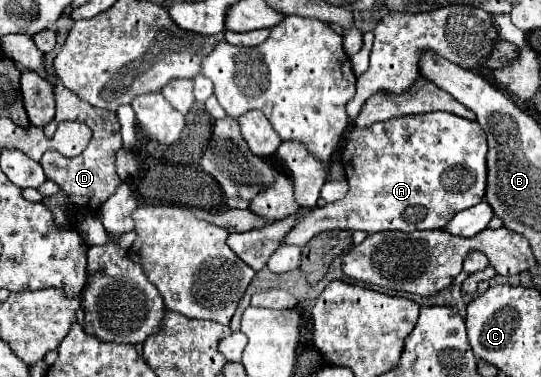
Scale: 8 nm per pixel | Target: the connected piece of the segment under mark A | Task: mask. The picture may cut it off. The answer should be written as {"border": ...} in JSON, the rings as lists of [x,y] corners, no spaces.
{"border":[[[435,111],[379,121],[371,127],[351,127],[341,151],[349,193],[321,209],[311,209],[287,233],[281,245],[303,247],[317,233],[343,229],[365,231],[423,231],[443,229],[455,213],[485,197],[487,137],[477,121]]]}

